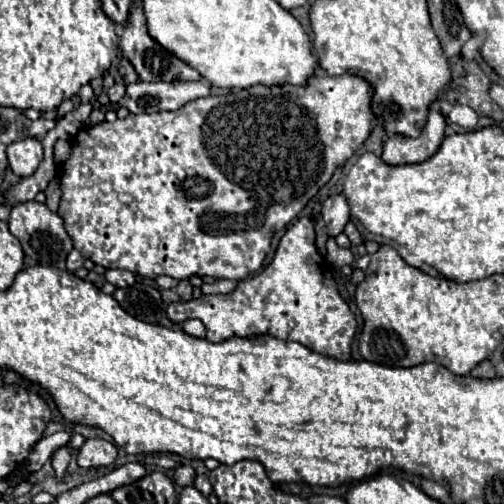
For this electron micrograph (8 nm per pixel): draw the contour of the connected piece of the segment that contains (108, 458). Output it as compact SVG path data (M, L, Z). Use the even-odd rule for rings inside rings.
M88 438L78 452L78 466L82 468L102 468L110 466L116 458L116 446L102 438Z

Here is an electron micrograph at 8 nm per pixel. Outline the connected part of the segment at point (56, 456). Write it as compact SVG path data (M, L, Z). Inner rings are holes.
M60 446L60 448L56 448L56 450L52 452L52 456L50 456L52 468L54 468L54 472L56 472L56 480L58 480L58 482L62 482L64 476L66 476L66 466L68 466L68 462L70 462L70 454L72 454L72 448Z

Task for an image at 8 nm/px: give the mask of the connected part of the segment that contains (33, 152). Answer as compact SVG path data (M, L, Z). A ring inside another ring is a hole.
M24 138L8 146L8 162L16 176L26 178L36 172L42 162L42 144L34 138Z

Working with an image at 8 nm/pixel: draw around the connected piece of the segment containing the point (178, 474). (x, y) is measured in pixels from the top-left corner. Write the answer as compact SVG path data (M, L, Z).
M178 466L176 470L174 470L174 482L178 484L178 486L190 486L192 482L194 482L194 470L190 468L190 466Z

